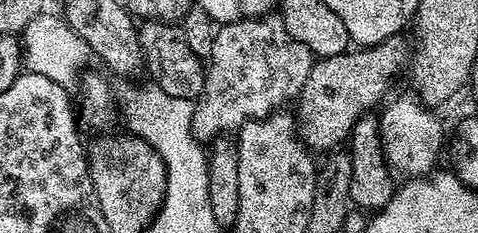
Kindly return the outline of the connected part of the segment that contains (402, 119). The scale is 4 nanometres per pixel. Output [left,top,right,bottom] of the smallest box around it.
[378,98,445,177]

